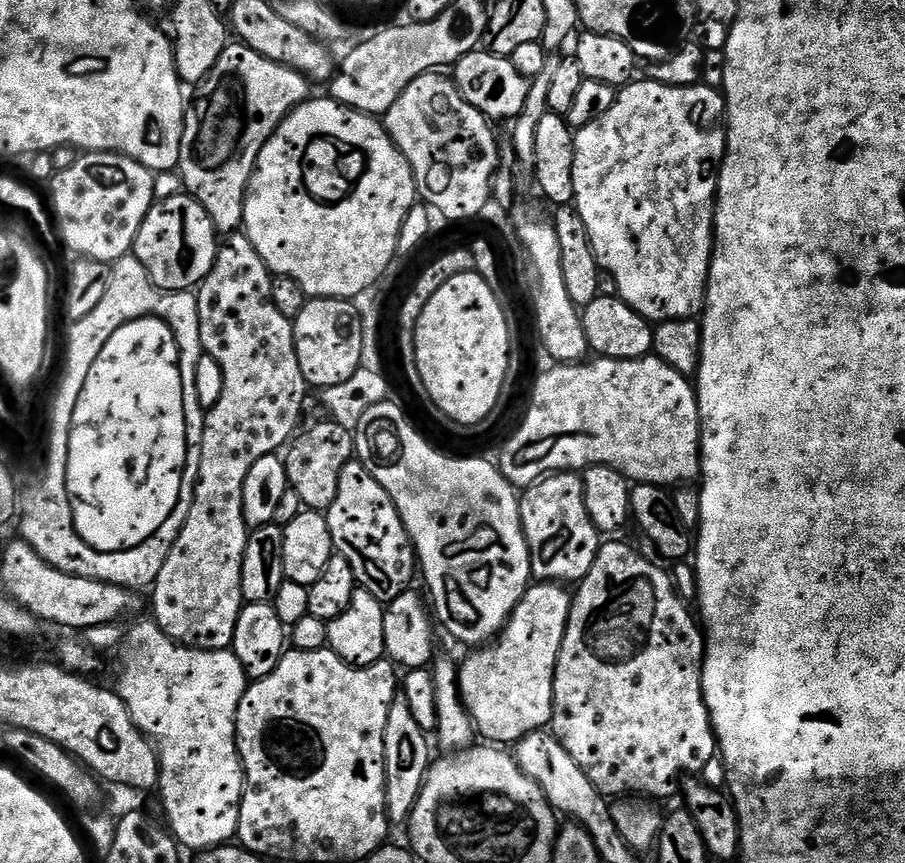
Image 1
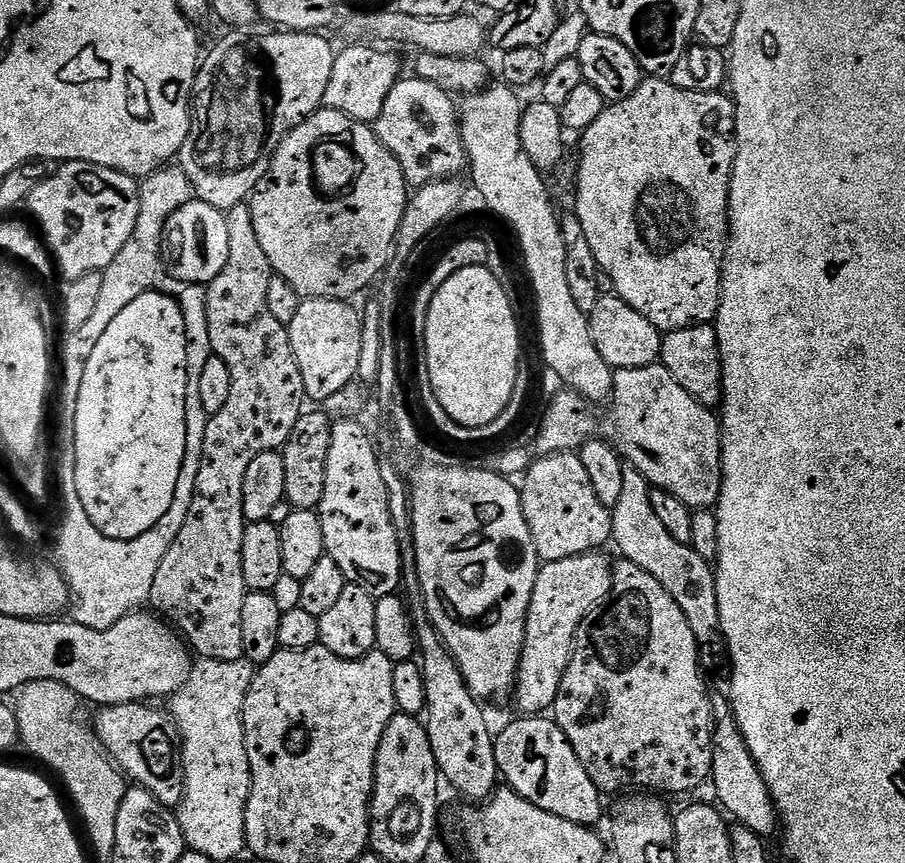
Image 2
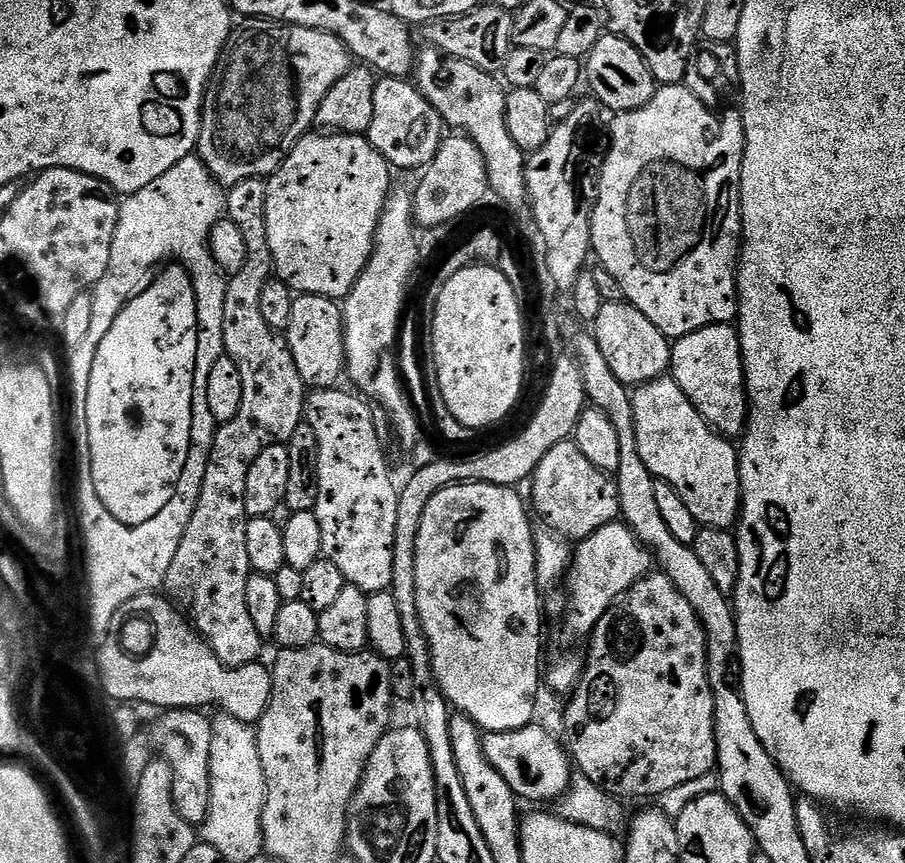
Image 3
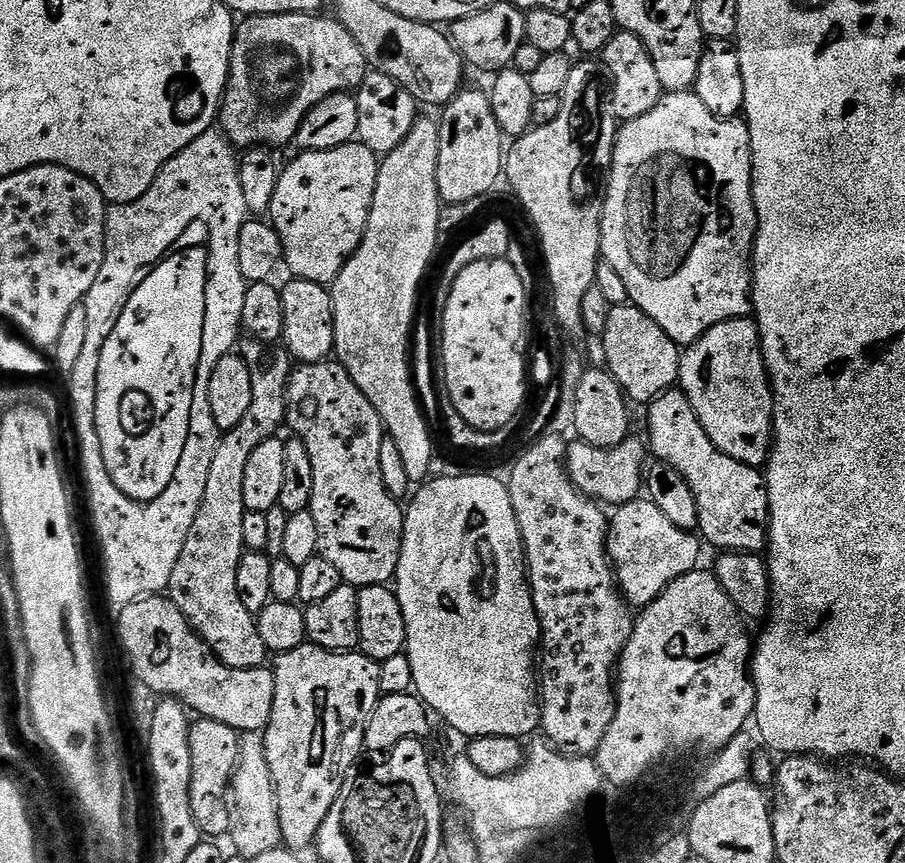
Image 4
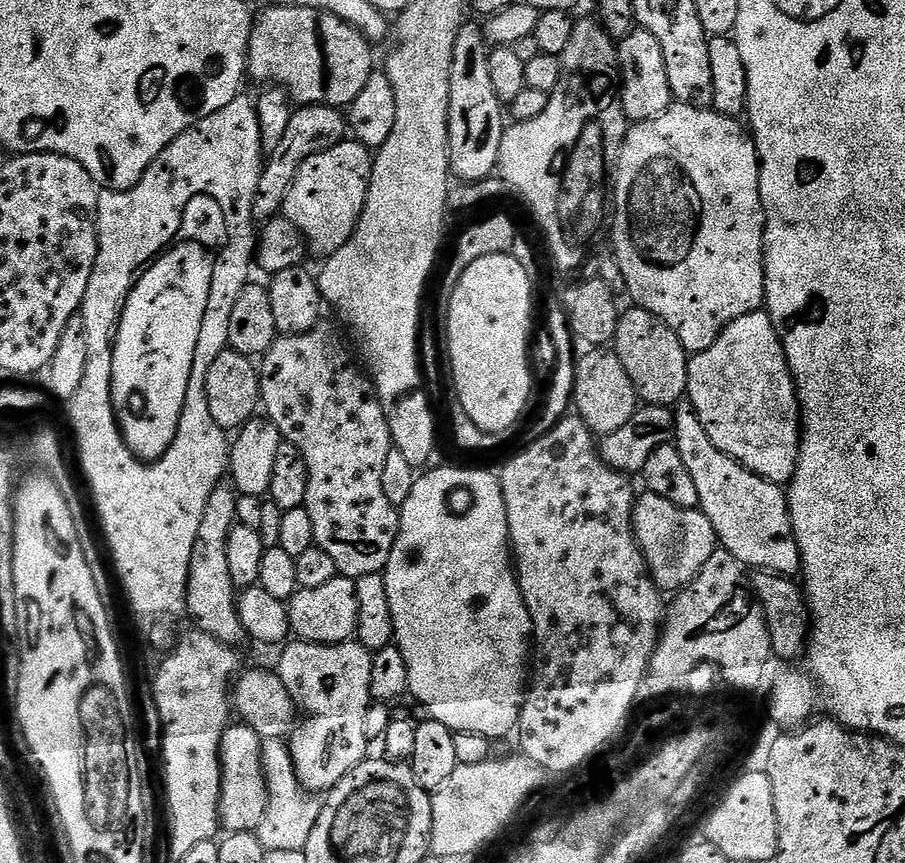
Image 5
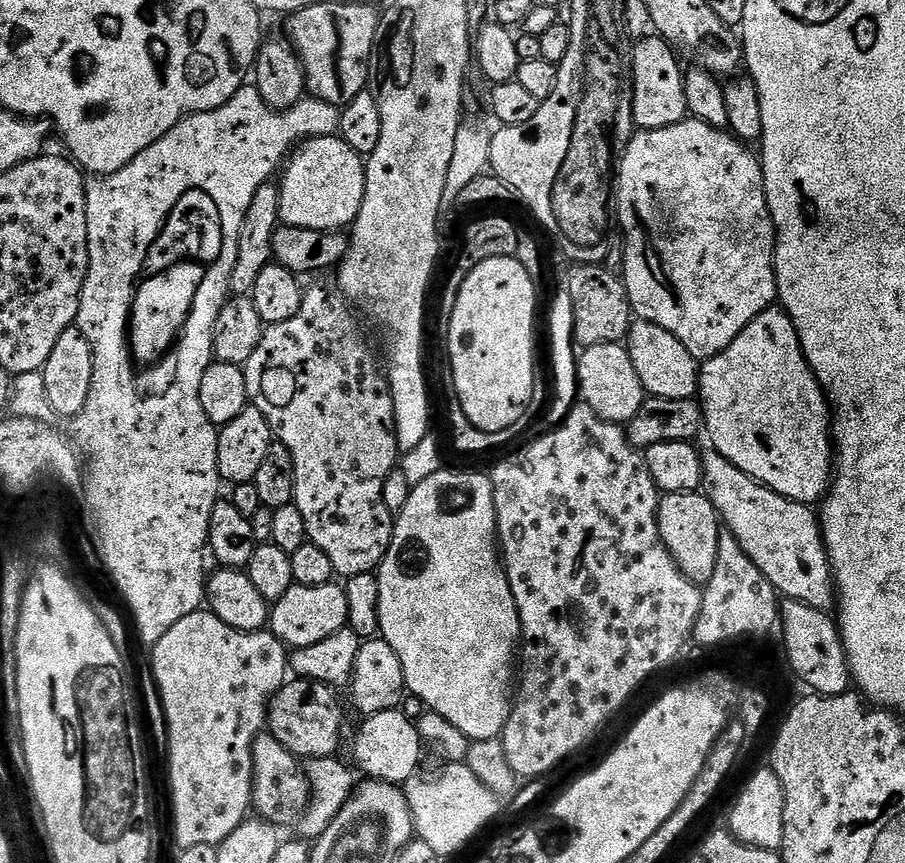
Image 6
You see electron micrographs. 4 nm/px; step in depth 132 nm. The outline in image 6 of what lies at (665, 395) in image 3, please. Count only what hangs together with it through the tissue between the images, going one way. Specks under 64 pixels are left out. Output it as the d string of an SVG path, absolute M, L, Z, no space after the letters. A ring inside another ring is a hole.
M714 450L705 451L702 459L703 491L716 507L723 527L732 532L734 538L738 538L738 546L746 550L750 562L762 570L784 600L797 600L828 612L838 597L817 513L809 505L794 502L750 478Z

